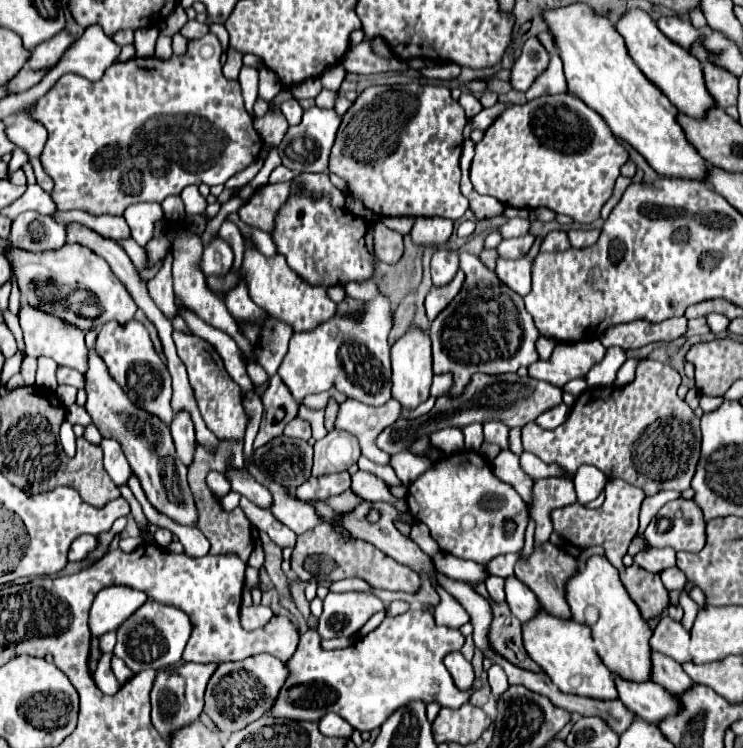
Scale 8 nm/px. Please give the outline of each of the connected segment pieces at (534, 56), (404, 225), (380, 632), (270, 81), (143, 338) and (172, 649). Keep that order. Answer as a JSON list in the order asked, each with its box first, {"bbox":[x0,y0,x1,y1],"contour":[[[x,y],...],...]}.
[{"bbox":[512,36,548,92],"contour":[[[536,36],[526,40],[520,58],[512,66],[512,88],[526,92],[546,68],[548,68],[548,50]]]},{"bbox":[382,216,414,234],"contour":[[[394,216],[394,218],[382,218],[382,222],[388,228],[392,228],[392,230],[396,230],[400,234],[408,234],[410,232],[410,224],[414,222],[414,218],[398,218],[398,216]]]},{"bbox":[268,608,474,732],"contour":[[[410,608],[408,612],[404,612],[404,614],[400,614],[400,616],[386,618],[386,620],[384,620],[376,630],[372,630],[370,634],[362,636],[360,640],[356,640],[354,644],[350,644],[348,648],[342,648],[342,650],[324,650],[324,648],[320,646],[320,636],[318,636],[316,628],[308,628],[308,632],[300,636],[300,642],[298,642],[296,652],[294,652],[294,654],[292,654],[292,658],[286,662],[288,678],[286,678],[284,686],[280,688],[278,698],[274,700],[274,704],[272,704],[272,708],[270,708],[270,712],[268,712],[268,714],[270,714],[270,716],[276,716],[276,718],[292,718],[292,720],[320,720],[326,712],[336,712],[336,714],[340,714],[348,724],[352,724],[356,730],[360,730],[360,732],[364,732],[364,730],[366,730],[366,732],[370,732],[370,730],[374,730],[374,728],[382,726],[382,724],[384,724],[384,720],[386,720],[392,712],[396,712],[398,708],[402,708],[404,704],[410,704],[410,702],[414,702],[414,700],[420,700],[420,702],[424,702],[424,704],[438,702],[440,706],[458,708],[458,706],[462,706],[464,702],[468,702],[468,698],[470,698],[470,694],[472,694],[474,690],[470,690],[470,692],[462,692],[462,690],[458,690],[458,688],[454,686],[452,676],[450,676],[450,672],[446,670],[446,666],[444,666],[444,662],[442,662],[442,660],[444,660],[444,656],[446,656],[446,654],[456,652],[456,650],[460,650],[462,646],[464,646],[464,636],[462,636],[462,632],[460,632],[460,630],[446,628],[446,626],[438,626],[438,624],[434,622],[434,614],[432,614],[430,610],[422,610],[422,608]]]},{"bbox":[258,68,282,102],"contour":[[[260,68],[260,84],[258,84],[258,98],[270,102],[282,90],[282,80],[270,68]]]},{"bbox":[96,320,172,424],"contour":[[[130,320],[126,324],[106,322],[98,332],[96,352],[108,366],[110,376],[126,392],[126,396],[130,398],[132,404],[136,404],[138,408],[160,418],[164,424],[170,424],[170,412],[168,412],[168,396],[172,396],[170,374],[168,374],[166,364],[154,352],[150,336],[140,322],[136,322],[136,320]]]},{"bbox":[114,602,190,674],"contour":[[[146,602],[138,612],[118,628],[118,642],[114,648],[114,654],[126,662],[126,666],[136,674],[146,668],[164,668],[170,664],[176,664],[182,658],[184,646],[190,638],[190,620],[186,614],[182,614],[174,606],[158,604],[158,602]]]}]

